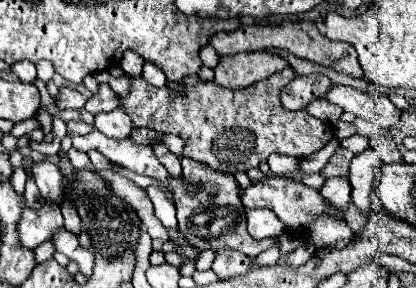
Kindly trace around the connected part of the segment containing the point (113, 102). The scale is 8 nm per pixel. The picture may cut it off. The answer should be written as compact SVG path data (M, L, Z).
M101 84L99 86L99 92L93 94L87 104L85 104L85 110L91 112L91 114L99 114L99 112L111 112L115 110L119 104L117 100L117 94L107 86L107 84Z

